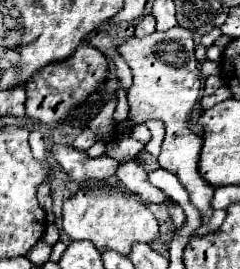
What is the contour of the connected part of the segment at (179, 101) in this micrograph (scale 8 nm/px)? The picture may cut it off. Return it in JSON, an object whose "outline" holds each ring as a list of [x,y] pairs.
{"outline":[[[172,27],[168,31],[154,31],[146,37],[128,37],[118,45],[118,53],[130,65],[134,81],[128,89],[130,103],[130,119],[132,123],[144,123],[148,119],[162,119],[166,125],[166,139],[162,143],[162,153],[158,155],[158,163],[162,169],[174,173],[180,183],[190,193],[190,201],[204,213],[204,225],[212,217],[212,195],[214,189],[202,181],[198,173],[198,157],[202,137],[194,135],[188,127],[188,119],[194,103],[202,93],[202,77],[198,71],[198,63],[194,57],[194,41],[192,31],[184,27]]]}

